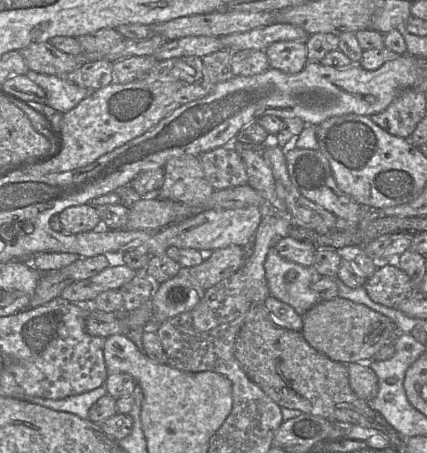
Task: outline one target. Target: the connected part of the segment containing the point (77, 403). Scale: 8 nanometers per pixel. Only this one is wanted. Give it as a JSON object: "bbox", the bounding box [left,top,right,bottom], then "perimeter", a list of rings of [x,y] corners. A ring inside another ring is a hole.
{"bbox":[24,385,107,419],"perimeter":[[[102,385],[96,389],[88,392],[84,392],[78,395],[68,396],[63,399],[52,400],[40,397],[30,396],[24,398],[29,402],[45,406],[57,411],[64,411],[73,413],[82,419],[89,418],[89,410],[91,406],[102,396],[107,394],[105,385]]]}

